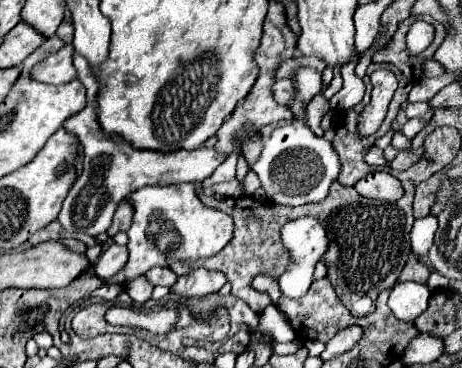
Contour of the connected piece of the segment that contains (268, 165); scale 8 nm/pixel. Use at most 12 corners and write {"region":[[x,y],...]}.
{"region":[[321,74],[295,76],[295,120],[273,130],[253,166],[267,200],[323,200],[341,166],[303,118]]}

